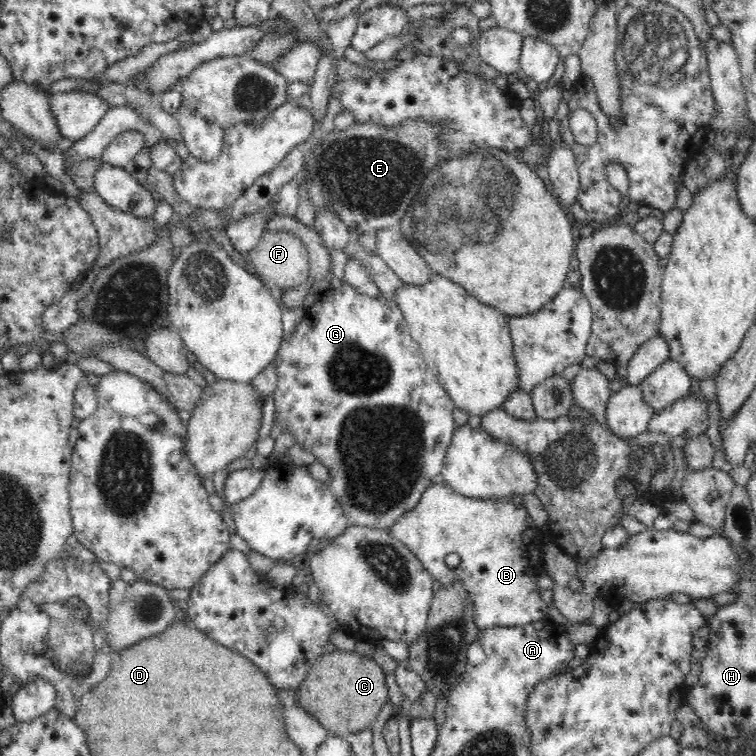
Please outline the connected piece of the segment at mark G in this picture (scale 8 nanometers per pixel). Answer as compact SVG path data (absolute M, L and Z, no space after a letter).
M346 282L336 283L328 291L318 293L318 298L306 308L304 318L305 321L298 324L292 335L284 335L281 348L273 361L278 375L274 392L274 419L283 430L295 436L295 444L300 444L304 450L312 452L316 456L316 461L328 469L330 484L327 485L342 505L350 525L388 530L401 516L418 506L423 492L433 484L432 479L441 474L444 457L457 427L453 415L456 406L448 397L441 382L438 382L436 376L428 370L419 345L412 339L404 315L395 299L371 297L359 293Z

